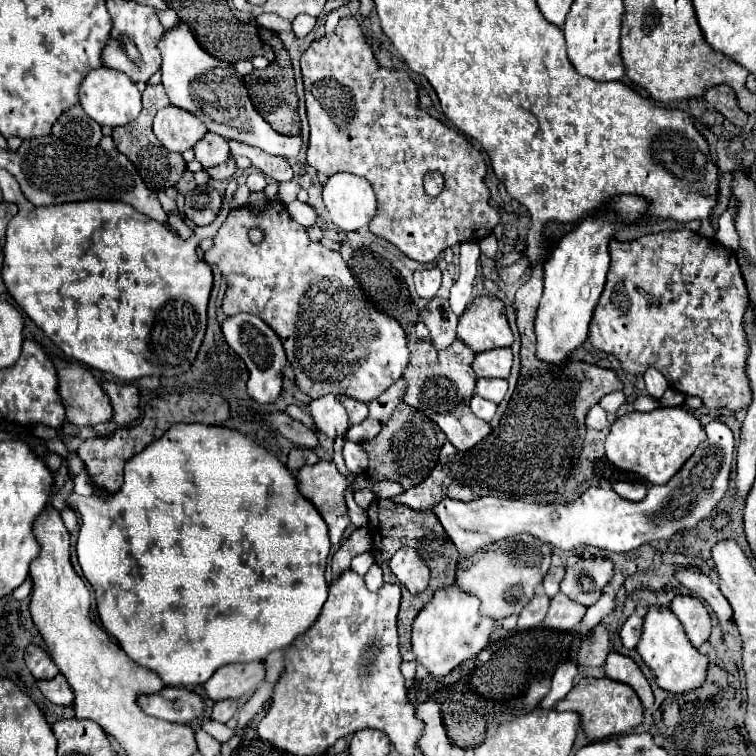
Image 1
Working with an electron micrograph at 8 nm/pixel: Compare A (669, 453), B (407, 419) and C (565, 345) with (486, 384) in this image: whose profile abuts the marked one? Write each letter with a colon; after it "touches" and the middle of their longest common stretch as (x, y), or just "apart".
A: apart
B: apart
C: apart

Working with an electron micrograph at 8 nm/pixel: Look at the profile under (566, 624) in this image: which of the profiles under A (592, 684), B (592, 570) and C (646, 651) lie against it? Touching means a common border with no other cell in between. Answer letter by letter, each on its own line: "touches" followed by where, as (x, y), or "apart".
A: apart
B: touches (573, 599)
C: apart

